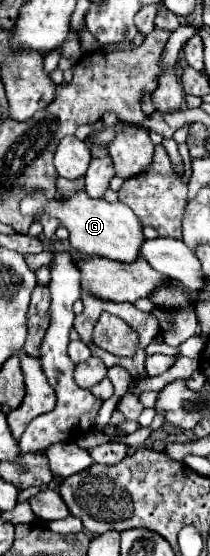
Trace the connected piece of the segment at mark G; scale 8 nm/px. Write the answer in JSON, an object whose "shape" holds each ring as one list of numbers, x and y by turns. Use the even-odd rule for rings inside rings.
{"shape":[[30,190,20,202,20,212,32,216,34,220,40,220,42,216,60,220,60,226,70,232,68,242,72,244,72,248,88,256,104,256,118,262,134,262,138,258,138,248,144,242,142,226,128,206,124,206,122,202,110,204,106,200,94,200,84,190,78,190,64,200,48,200,44,190]]}

